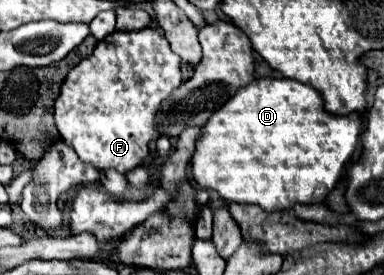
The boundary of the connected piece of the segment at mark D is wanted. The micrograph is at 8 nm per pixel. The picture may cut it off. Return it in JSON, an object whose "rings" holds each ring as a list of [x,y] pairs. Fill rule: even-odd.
{"rings":[[[258,78],[242,88],[226,106],[222,106],[204,126],[204,134],[196,144],[192,158],[192,176],[202,188],[216,190],[224,200],[238,204],[256,204],[266,212],[294,212],[296,204],[322,204],[338,186],[346,160],[358,146],[364,120],[358,112],[350,116],[330,114],[318,90],[298,80]]]}

